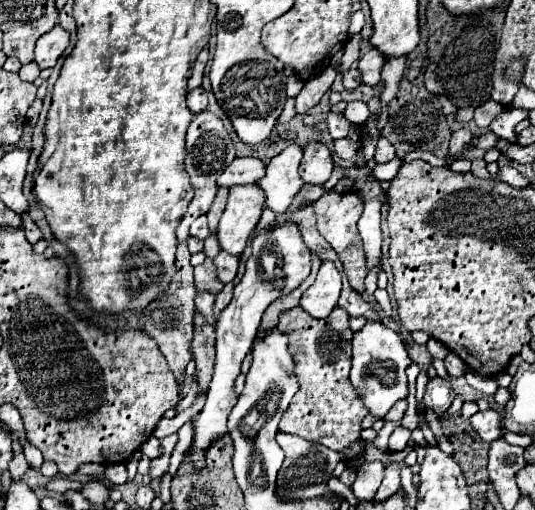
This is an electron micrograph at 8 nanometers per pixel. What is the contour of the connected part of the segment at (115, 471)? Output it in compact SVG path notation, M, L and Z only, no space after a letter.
M118 463L118 465L110 465L106 467L106 473L104 477L113 485L122 485L127 481L127 470L124 463Z

